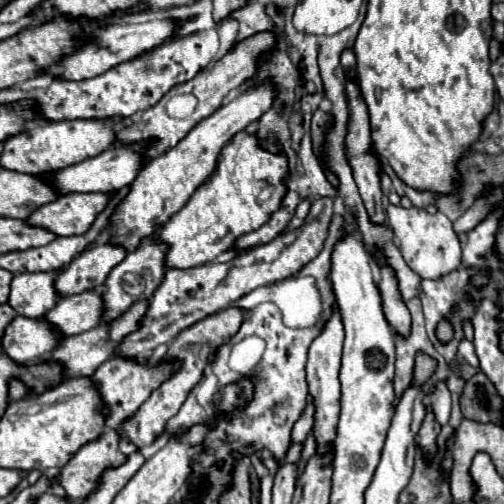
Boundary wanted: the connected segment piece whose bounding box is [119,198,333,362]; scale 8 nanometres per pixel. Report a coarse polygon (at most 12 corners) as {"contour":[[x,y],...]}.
{"contour":[[331,198],[227,264],[167,270],[119,354],[161,342],[297,274],[321,252]]}

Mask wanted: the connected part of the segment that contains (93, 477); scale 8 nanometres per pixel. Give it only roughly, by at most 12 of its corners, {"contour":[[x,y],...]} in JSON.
{"contour":[[107,430],[61,470],[67,500],[83,500],[107,468],[127,462]]}

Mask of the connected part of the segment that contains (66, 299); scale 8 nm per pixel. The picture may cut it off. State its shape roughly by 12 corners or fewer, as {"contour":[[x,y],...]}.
{"contour":[[97,290],[63,296],[45,318],[63,336],[95,328],[105,312]]}

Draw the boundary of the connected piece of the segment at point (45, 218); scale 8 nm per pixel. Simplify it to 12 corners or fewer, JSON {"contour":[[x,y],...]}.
{"contour":[[69,192],[27,222],[85,234],[115,192]]}

